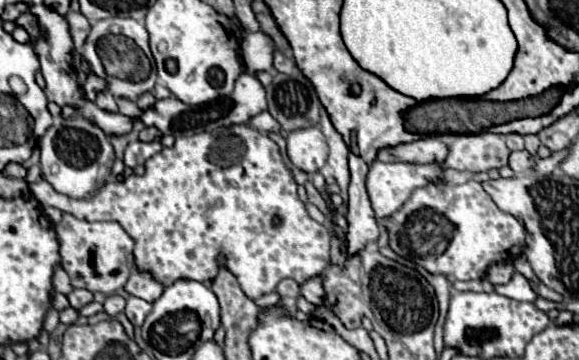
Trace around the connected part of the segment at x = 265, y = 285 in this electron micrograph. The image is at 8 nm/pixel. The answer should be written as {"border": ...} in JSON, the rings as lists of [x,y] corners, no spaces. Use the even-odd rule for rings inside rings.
{"border":[[[229,125],[229,127],[223,127],[223,129],[217,129],[213,133],[197,133],[197,135],[191,135],[191,137],[179,137],[175,139],[175,145],[171,149],[161,149],[157,155],[153,155],[151,159],[145,161],[145,175],[129,175],[125,177],[123,183],[119,181],[109,181],[105,187],[101,187],[101,191],[91,197],[91,199],[69,199],[67,195],[61,195],[57,191],[53,191],[53,187],[49,187],[49,183],[45,183],[45,179],[37,181],[31,185],[31,193],[39,199],[39,203],[43,207],[47,205],[53,205],[57,209],[61,209],[63,213],[71,213],[75,215],[77,219],[85,219],[85,221],[119,221],[123,225],[123,229],[133,237],[135,241],[135,265],[139,271],[149,271],[159,283],[163,283],[165,287],[173,285],[177,279],[195,279],[195,281],[213,281],[217,271],[219,271],[219,263],[217,263],[217,257],[223,255],[225,257],[225,267],[237,277],[243,293],[249,297],[249,299],[257,299],[265,293],[271,293],[275,291],[277,283],[281,279],[293,279],[297,281],[299,285],[305,283],[307,279],[315,277],[315,275],[321,275],[331,259],[331,253],[329,253],[329,231],[325,225],[313,221],[309,215],[307,215],[307,209],[305,205],[299,201],[297,197],[297,183],[291,175],[291,171],[287,169],[287,165],[283,163],[281,159],[281,153],[279,153],[279,147],[275,141],[269,139],[269,135],[265,133],[259,133],[257,129],[251,129],[247,125]],[[273,217],[281,217],[281,225],[275,227],[273,225]]]}

